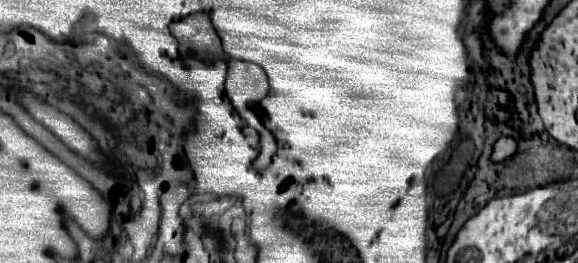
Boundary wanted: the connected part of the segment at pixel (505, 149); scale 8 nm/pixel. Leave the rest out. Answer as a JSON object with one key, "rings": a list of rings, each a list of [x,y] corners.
{"rings":[[[501,138],[495,146],[493,146],[493,160],[505,160],[511,154],[515,154],[517,150],[517,142],[515,138]]]}

